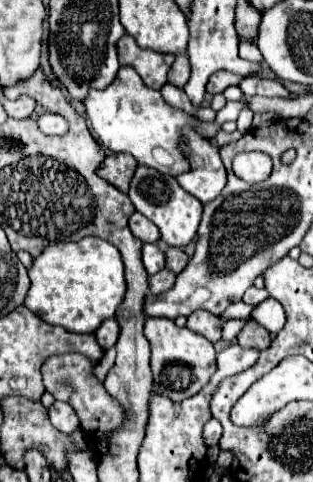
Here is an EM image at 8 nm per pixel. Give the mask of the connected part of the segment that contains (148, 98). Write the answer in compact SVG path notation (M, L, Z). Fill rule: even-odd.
M120 67L116 79L104 91L96 91L96 89L90 91L84 105L86 105L86 113L90 117L90 123L98 135L100 143L106 149L110 149L112 153L130 153L140 165L154 167L154 169L158 169L166 175L172 175L172 177L176 177L178 173L186 173L190 167L186 155L180 151L182 127L192 125L194 131L198 131L198 135L202 135L204 139L215 137L219 147L237 141L243 136L238 130L226 133L220 128L224 121L238 119L238 113L244 105L242 99L240 101L226 101L226 105L216 113L216 119L214 119L212 109L190 105L190 99L186 97L186 93L170 83L166 83L162 87L162 95L158 89L146 87L142 83L140 75L132 67ZM176 107L180 107L180 109L176 109ZM192 115L196 115L198 119ZM204 121L212 121L212 123L204 123Z

